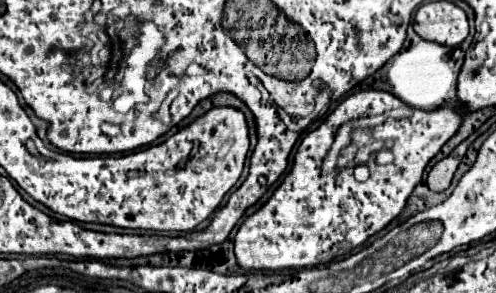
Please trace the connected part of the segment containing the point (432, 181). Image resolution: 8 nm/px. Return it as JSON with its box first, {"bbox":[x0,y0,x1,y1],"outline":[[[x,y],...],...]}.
{"bbox":[426,137,472,191],"outline":[[[470,137],[470,139],[464,139],[448,157],[444,157],[442,161],[438,161],[438,163],[430,169],[426,183],[428,183],[428,187],[430,187],[432,191],[444,191],[444,189],[448,189],[448,185],[450,185],[450,181],[452,181],[452,175],[454,175],[454,171],[458,169],[462,157],[466,155],[466,149],[470,147],[470,143],[472,143],[472,137]]]}

